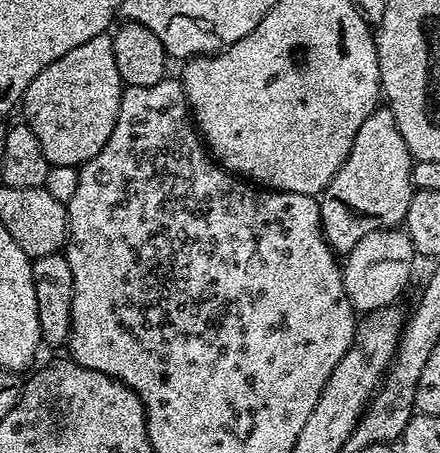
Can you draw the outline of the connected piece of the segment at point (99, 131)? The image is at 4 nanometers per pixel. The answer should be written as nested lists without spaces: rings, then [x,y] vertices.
[[[108,33],[94,35],[94,39],[86,39],[82,47],[66,51],[62,59],[50,63],[46,71],[32,80],[24,92],[23,120],[30,131],[38,135],[49,166],[82,166],[106,147],[114,123],[118,123],[125,88],[114,61],[114,43]]]

